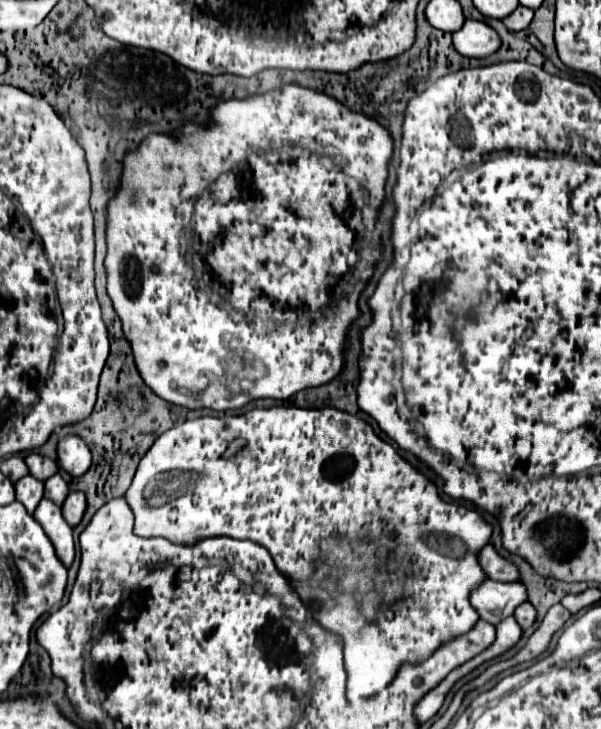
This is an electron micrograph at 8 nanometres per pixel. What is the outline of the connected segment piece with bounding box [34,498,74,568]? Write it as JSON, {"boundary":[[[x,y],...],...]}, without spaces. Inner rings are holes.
{"boundary":[[[42,498],[42,502],[34,510],[34,518],[40,522],[46,536],[52,540],[58,558],[68,568],[74,560],[74,538],[72,538],[72,526],[64,520],[60,506]]]}

